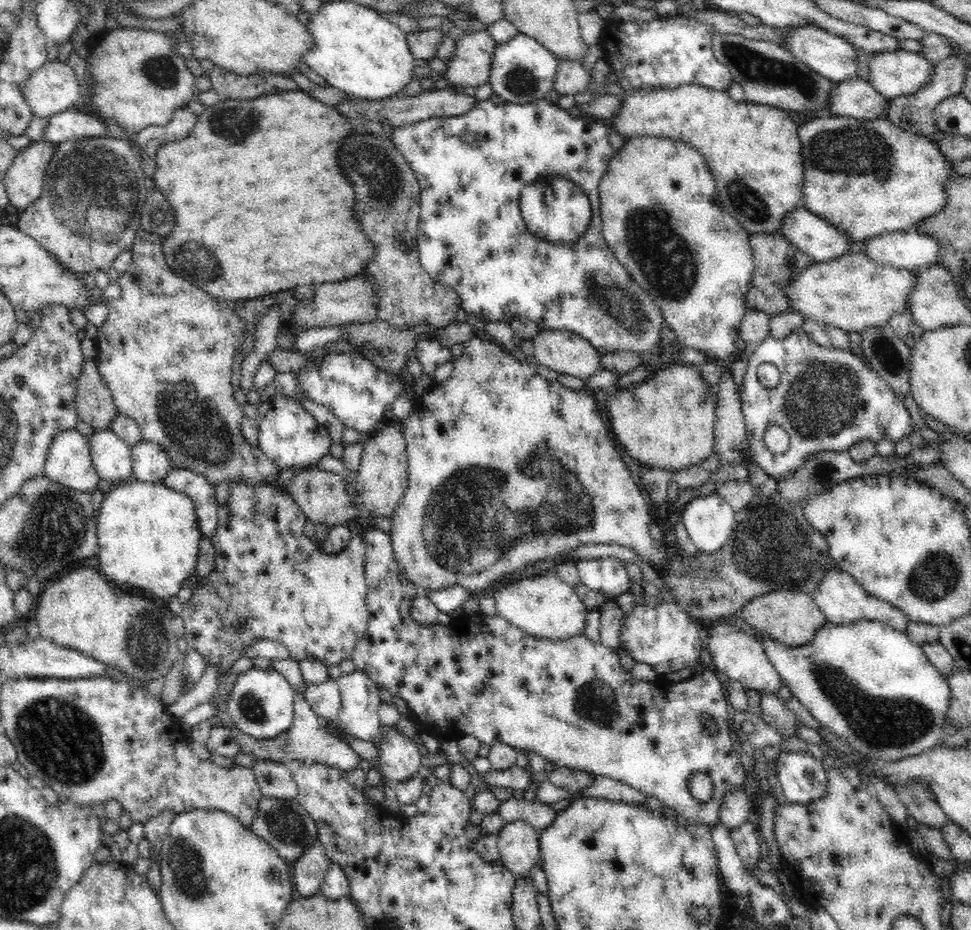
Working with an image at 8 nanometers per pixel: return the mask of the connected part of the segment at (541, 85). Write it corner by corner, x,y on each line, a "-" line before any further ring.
518,33
508,42
498,44
492,54
489,83
493,94
514,104
528,104
544,99
547,92
553,89
559,60
552,52
548,52
538,40

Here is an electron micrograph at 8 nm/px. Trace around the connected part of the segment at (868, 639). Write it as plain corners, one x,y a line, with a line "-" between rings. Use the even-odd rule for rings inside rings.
859,620
856,623
831,623
828,621
819,628
811,643
799,647
780,648
779,644
769,638
765,632
757,632
757,638
760,640
769,661
774,665
780,678
791,690
792,694
798,698
801,704
810,711
810,714
822,725
830,727
834,734
848,740
853,748
864,755
872,758
884,759
885,762
896,762
900,759
906,759
909,756
919,755
921,752
929,751
932,748
942,744
941,738
944,735
944,724
947,720
947,710
950,707
951,692
945,675
939,671
928,659
921,645
911,641
904,632
896,630
880,621

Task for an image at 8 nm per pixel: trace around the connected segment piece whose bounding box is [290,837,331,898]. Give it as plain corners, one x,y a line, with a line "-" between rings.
318,837
310,843
312,846
308,846
302,856
293,861
294,872
290,876
296,892
304,898
320,893
322,881
331,866

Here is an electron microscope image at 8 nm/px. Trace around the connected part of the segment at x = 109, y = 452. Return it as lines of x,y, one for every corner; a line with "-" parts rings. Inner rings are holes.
109,428
101,431
94,431
88,437
89,448
91,449
92,465
96,466
96,473
100,477
100,481
109,480
112,484
118,484
125,479
133,477
132,471
132,457
130,444
126,444
124,439
120,438
118,434
111,431

